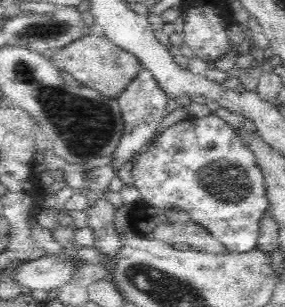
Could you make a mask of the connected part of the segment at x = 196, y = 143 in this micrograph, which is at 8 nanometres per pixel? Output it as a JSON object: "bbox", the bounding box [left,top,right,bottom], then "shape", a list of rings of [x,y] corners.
{"bbox":[132,111,269,253],"shape":[[[215,111],[205,116],[185,117],[160,131],[151,143],[132,160],[134,189],[143,199],[143,207],[151,213],[182,210],[203,225],[212,237],[219,239],[232,253],[256,250],[261,219],[269,209],[268,175],[258,163],[250,145],[244,145],[238,130]]]}

